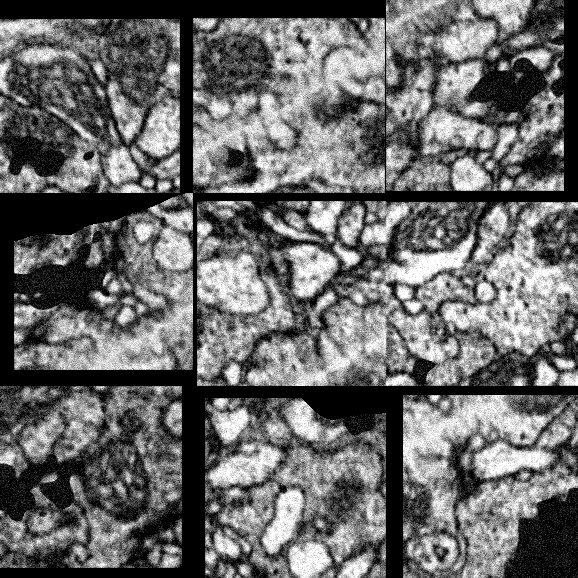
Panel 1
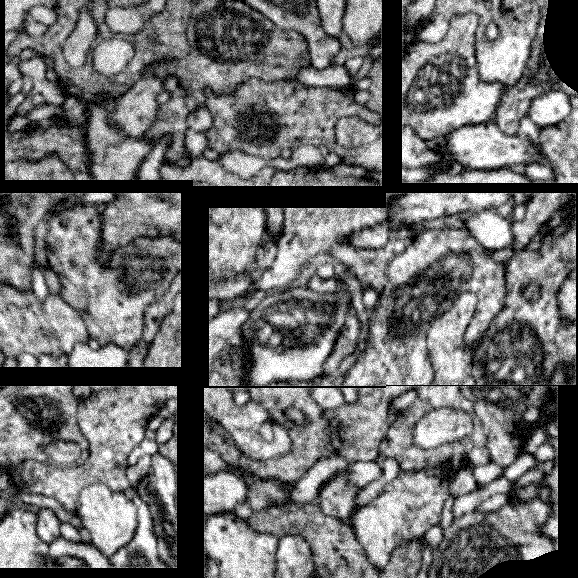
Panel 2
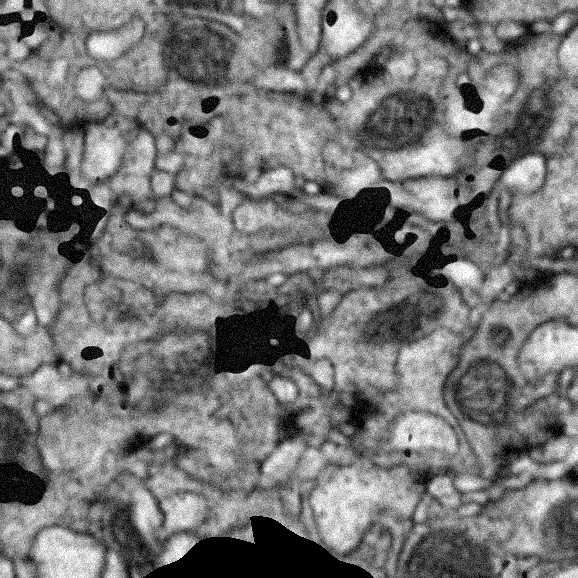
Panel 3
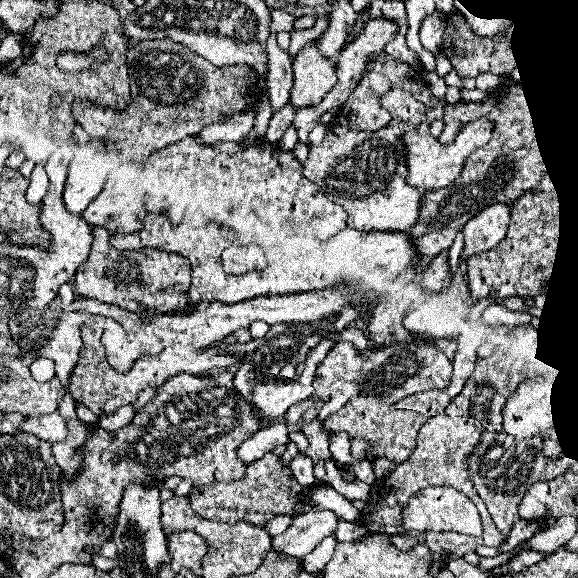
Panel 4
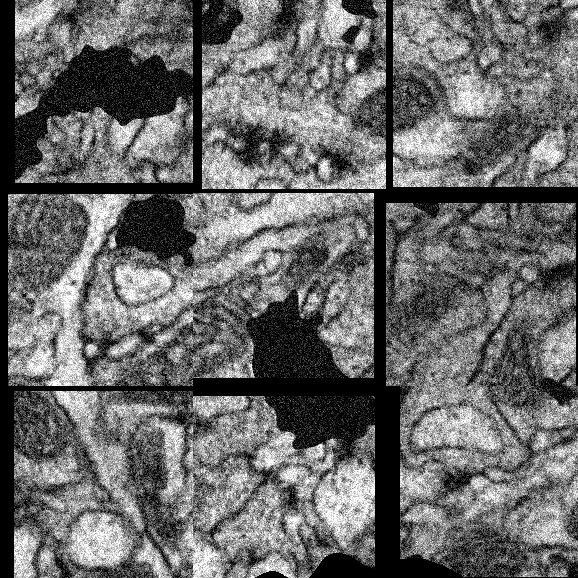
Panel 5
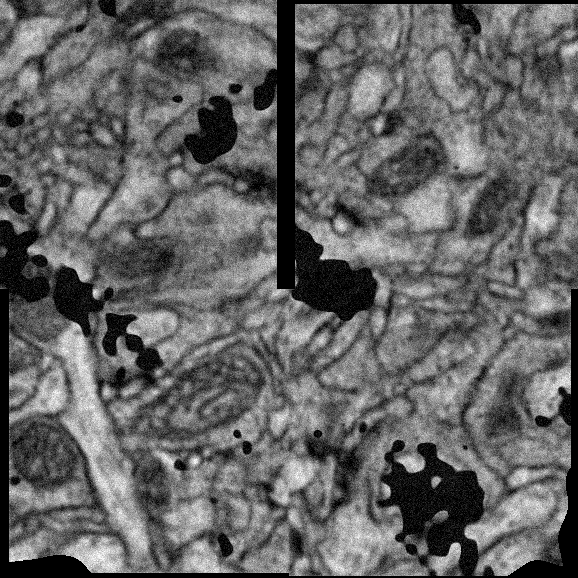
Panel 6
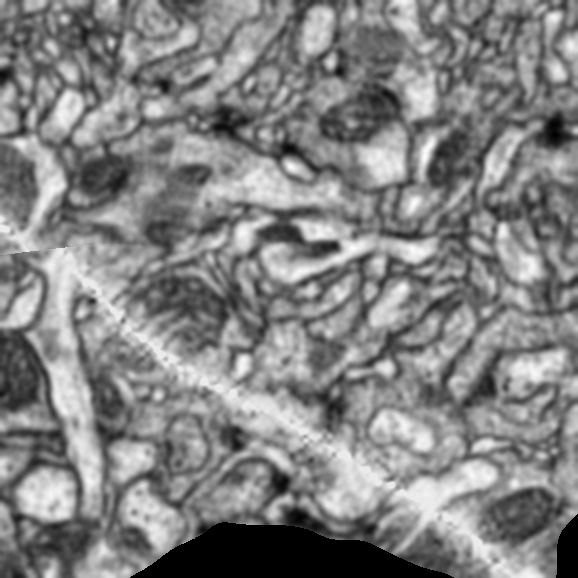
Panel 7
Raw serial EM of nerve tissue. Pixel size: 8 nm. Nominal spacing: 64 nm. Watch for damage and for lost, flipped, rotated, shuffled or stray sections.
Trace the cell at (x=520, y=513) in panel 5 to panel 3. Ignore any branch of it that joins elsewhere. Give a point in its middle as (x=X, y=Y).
(x=559, y=520)

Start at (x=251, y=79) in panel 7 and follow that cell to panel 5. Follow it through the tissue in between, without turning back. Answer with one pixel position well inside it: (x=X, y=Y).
(x=287, y=65)

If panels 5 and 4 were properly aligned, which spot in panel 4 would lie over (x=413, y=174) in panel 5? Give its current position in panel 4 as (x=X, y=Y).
(x=363, y=249)

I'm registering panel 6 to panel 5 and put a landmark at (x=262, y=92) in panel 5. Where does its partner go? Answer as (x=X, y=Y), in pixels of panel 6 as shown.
(x=260, y=143)

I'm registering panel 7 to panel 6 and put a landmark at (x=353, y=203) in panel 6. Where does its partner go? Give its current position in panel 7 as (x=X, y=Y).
(x=306, y=145)

